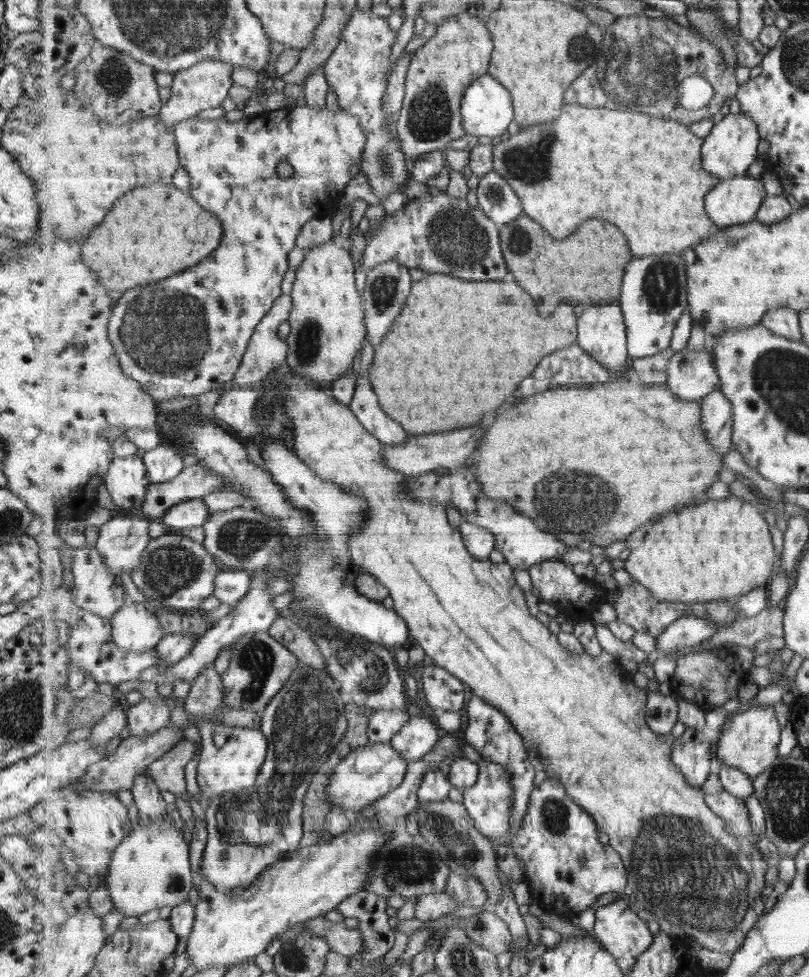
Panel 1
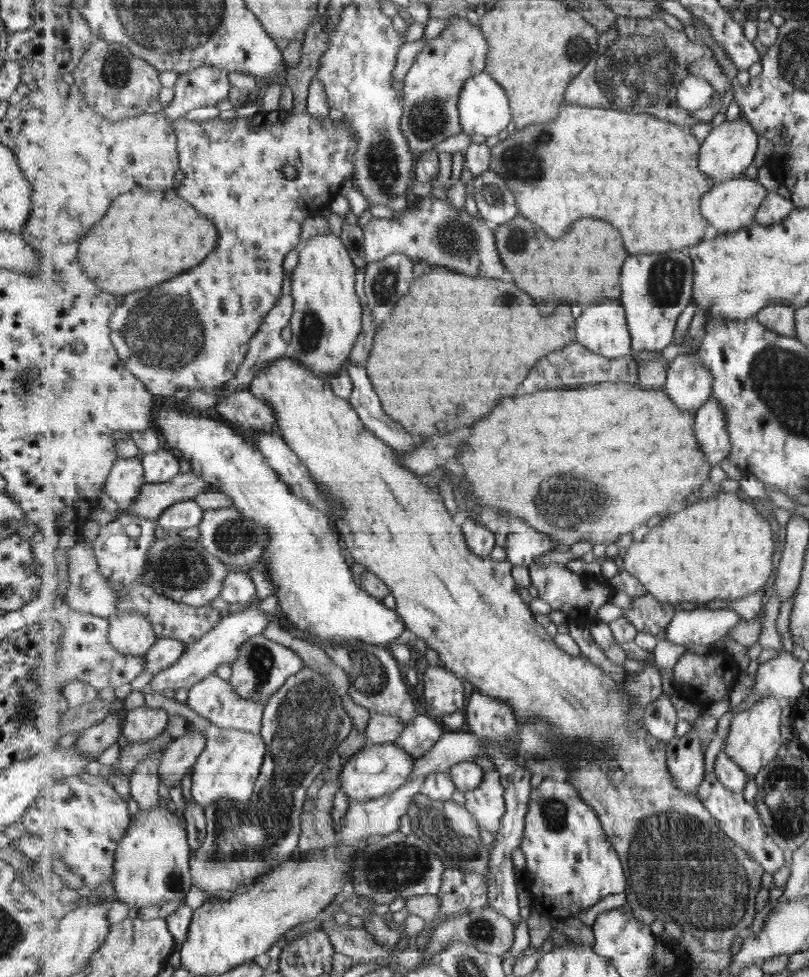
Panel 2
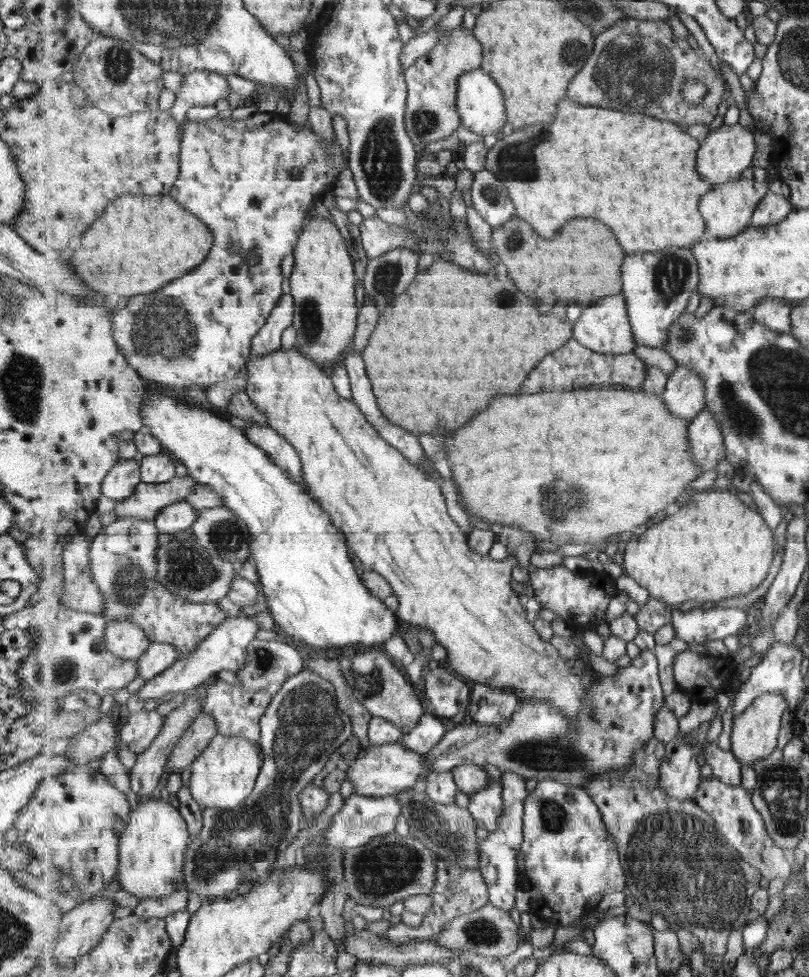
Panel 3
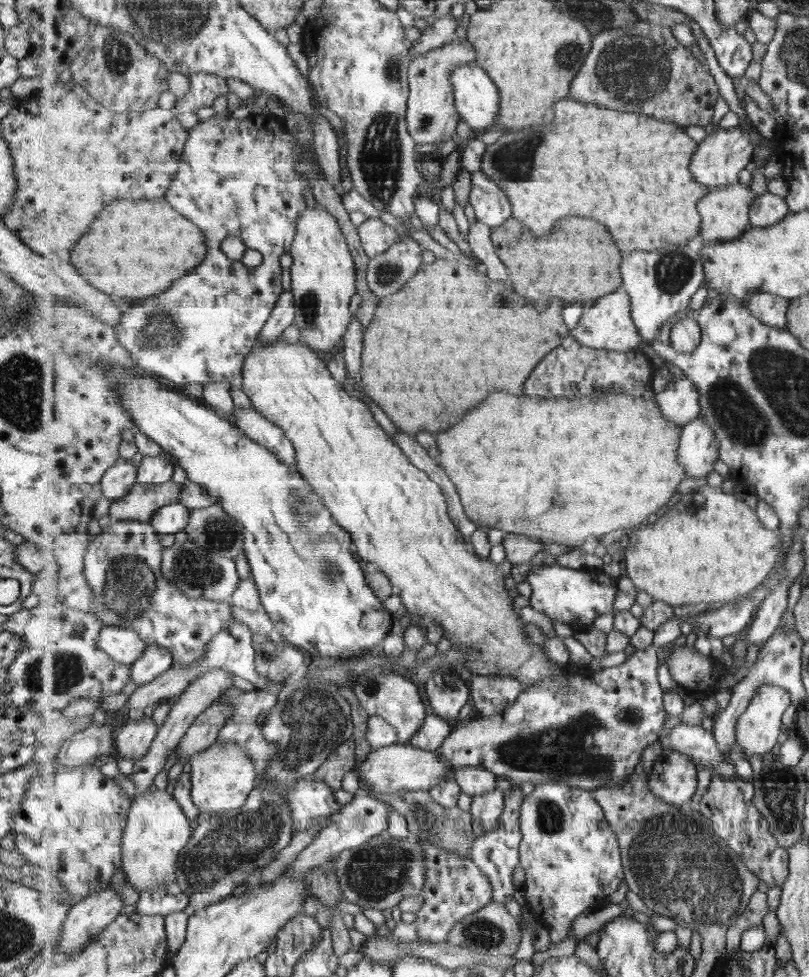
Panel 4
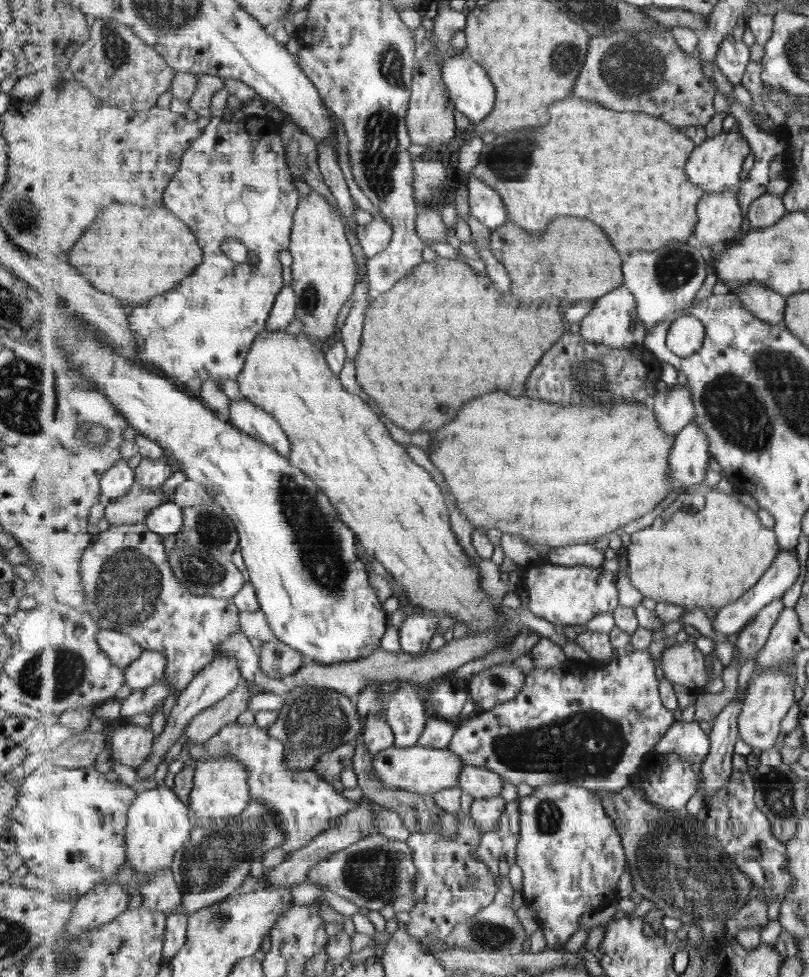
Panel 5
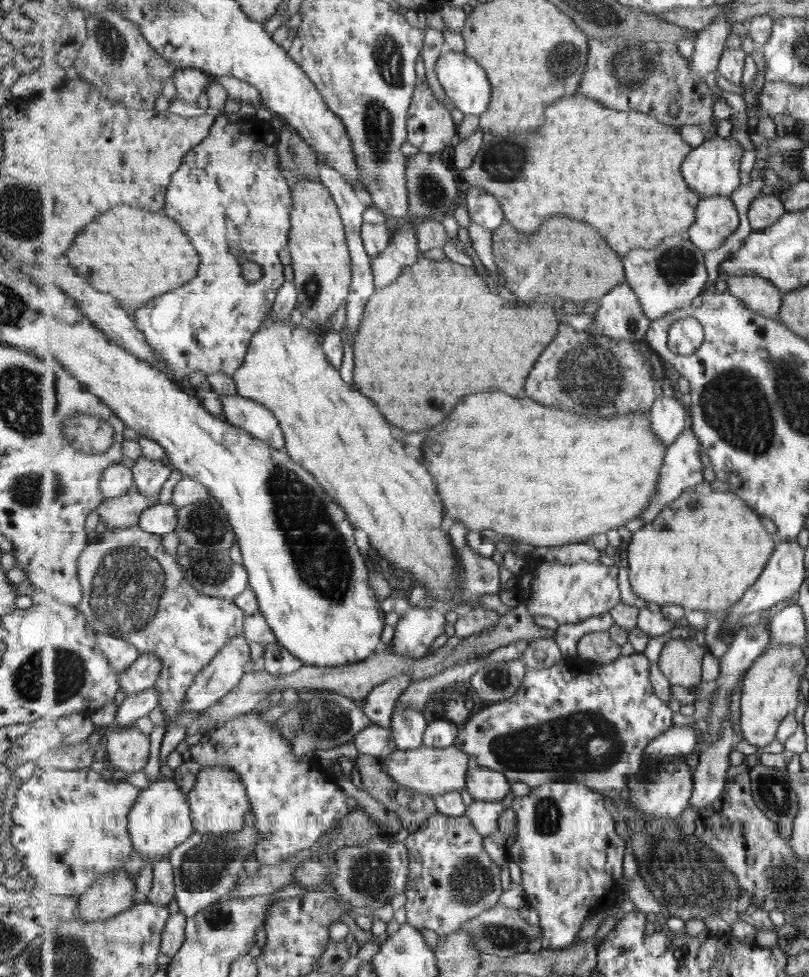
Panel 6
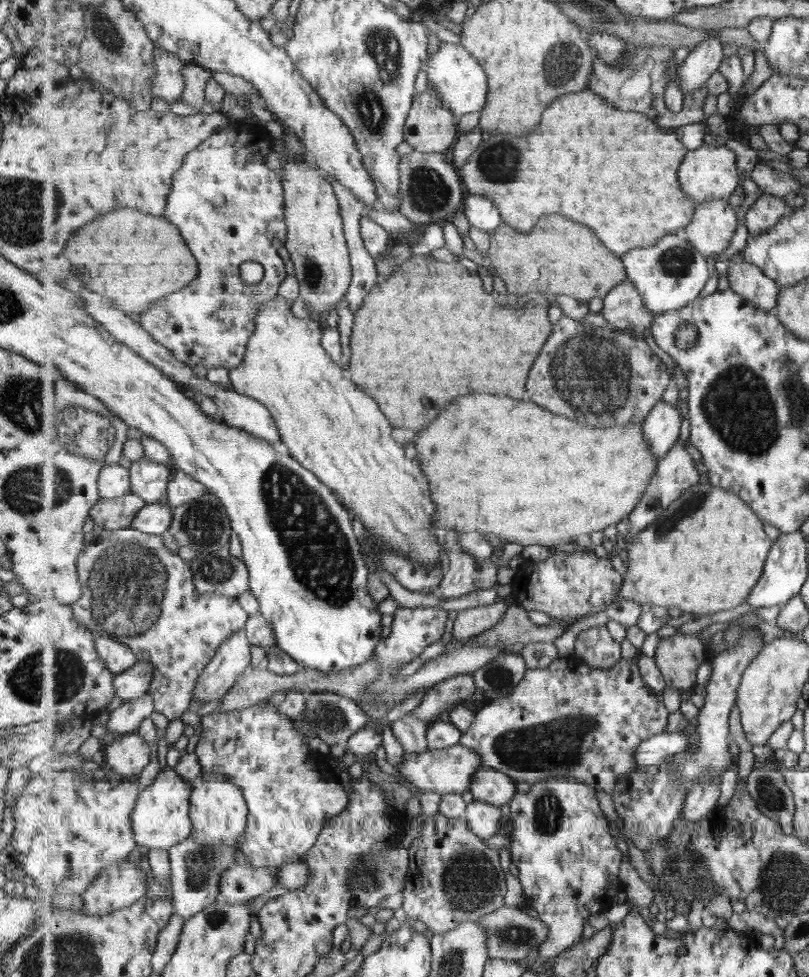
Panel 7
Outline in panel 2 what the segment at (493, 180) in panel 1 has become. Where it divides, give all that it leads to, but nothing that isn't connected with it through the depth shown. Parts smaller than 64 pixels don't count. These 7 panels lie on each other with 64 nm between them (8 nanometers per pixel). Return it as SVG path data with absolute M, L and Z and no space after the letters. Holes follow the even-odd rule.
M489 170L474 177L473 196L481 218L494 227L499 227L520 215L517 199L500 174Z

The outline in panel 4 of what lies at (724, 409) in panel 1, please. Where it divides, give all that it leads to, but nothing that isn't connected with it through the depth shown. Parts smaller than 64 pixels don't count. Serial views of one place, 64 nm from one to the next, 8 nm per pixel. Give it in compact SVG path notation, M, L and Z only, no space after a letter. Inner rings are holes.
M697 418L682 428L681 445L678 448L678 461L683 464L691 478L705 478L715 470L715 462L720 459L718 440L710 426L702 418Z

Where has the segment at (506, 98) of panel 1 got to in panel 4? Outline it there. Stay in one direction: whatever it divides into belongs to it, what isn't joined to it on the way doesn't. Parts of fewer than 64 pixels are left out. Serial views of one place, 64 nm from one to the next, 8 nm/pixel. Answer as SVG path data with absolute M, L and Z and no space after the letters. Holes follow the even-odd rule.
M477 62L458 66L450 74L454 101L471 129L487 132L498 126L502 98L494 79Z

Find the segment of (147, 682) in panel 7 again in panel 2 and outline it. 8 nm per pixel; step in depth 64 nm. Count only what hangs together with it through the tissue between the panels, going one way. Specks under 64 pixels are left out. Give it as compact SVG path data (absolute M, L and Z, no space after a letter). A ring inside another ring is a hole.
M160 638L144 655L147 672L157 675L169 669L184 655L187 650L182 640L176 638Z

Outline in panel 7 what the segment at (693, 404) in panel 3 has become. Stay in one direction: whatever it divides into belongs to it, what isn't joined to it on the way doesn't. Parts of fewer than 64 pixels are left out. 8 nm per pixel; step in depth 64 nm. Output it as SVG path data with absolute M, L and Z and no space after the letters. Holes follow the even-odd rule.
M661 401L644 420L646 442L659 460L679 441L681 436L681 415L676 405Z

